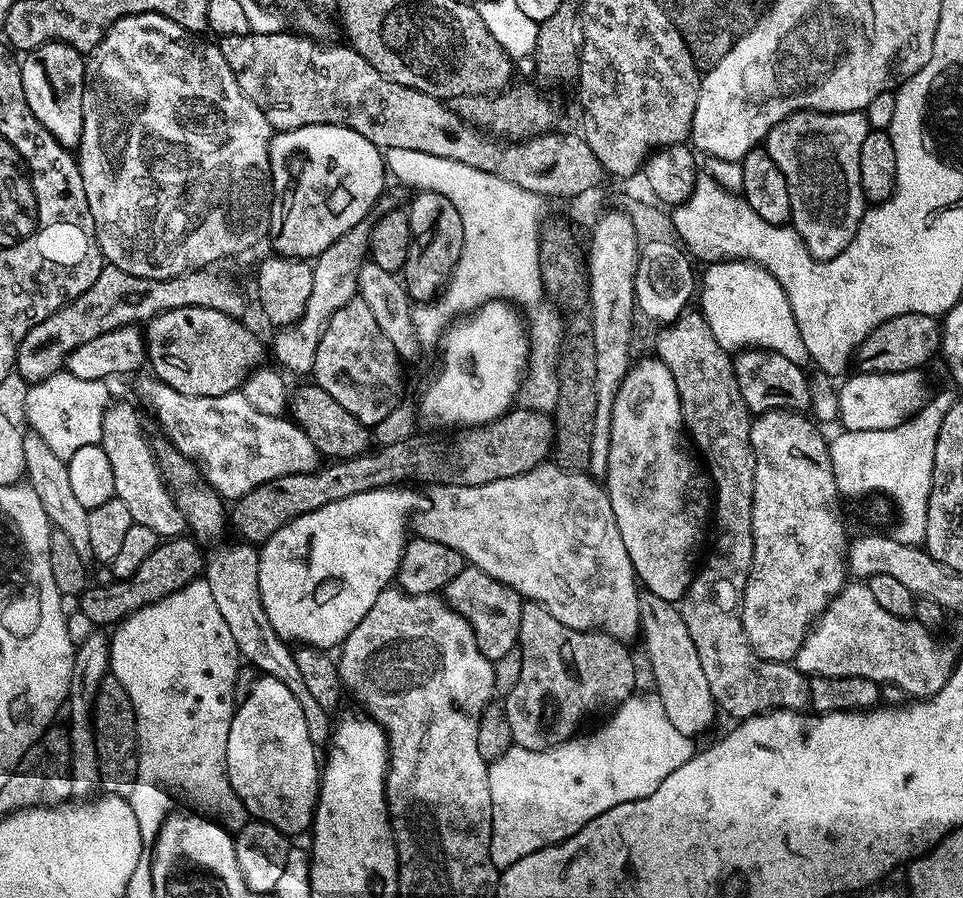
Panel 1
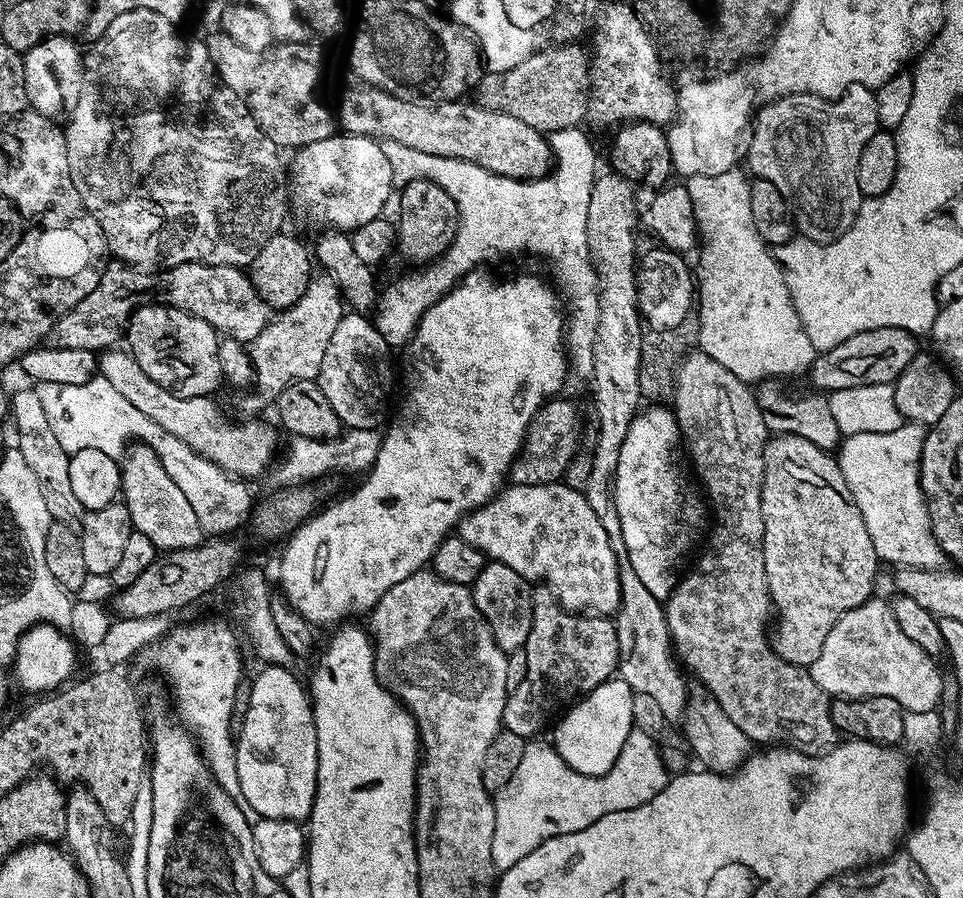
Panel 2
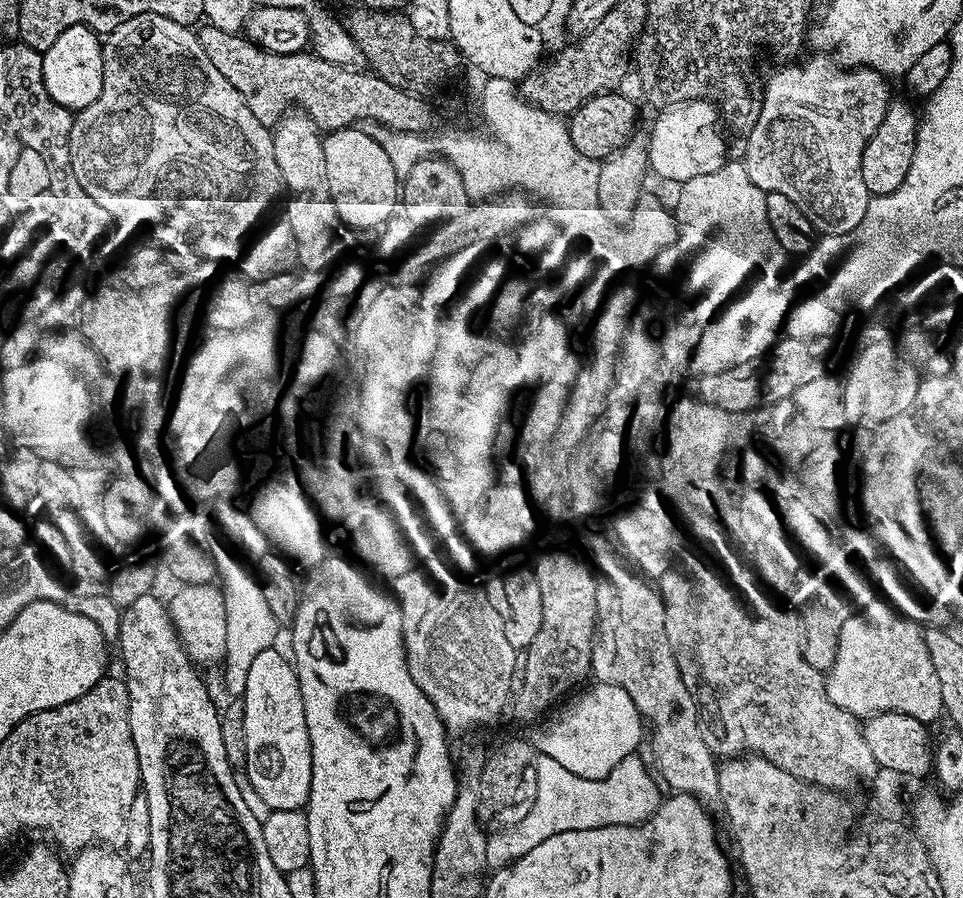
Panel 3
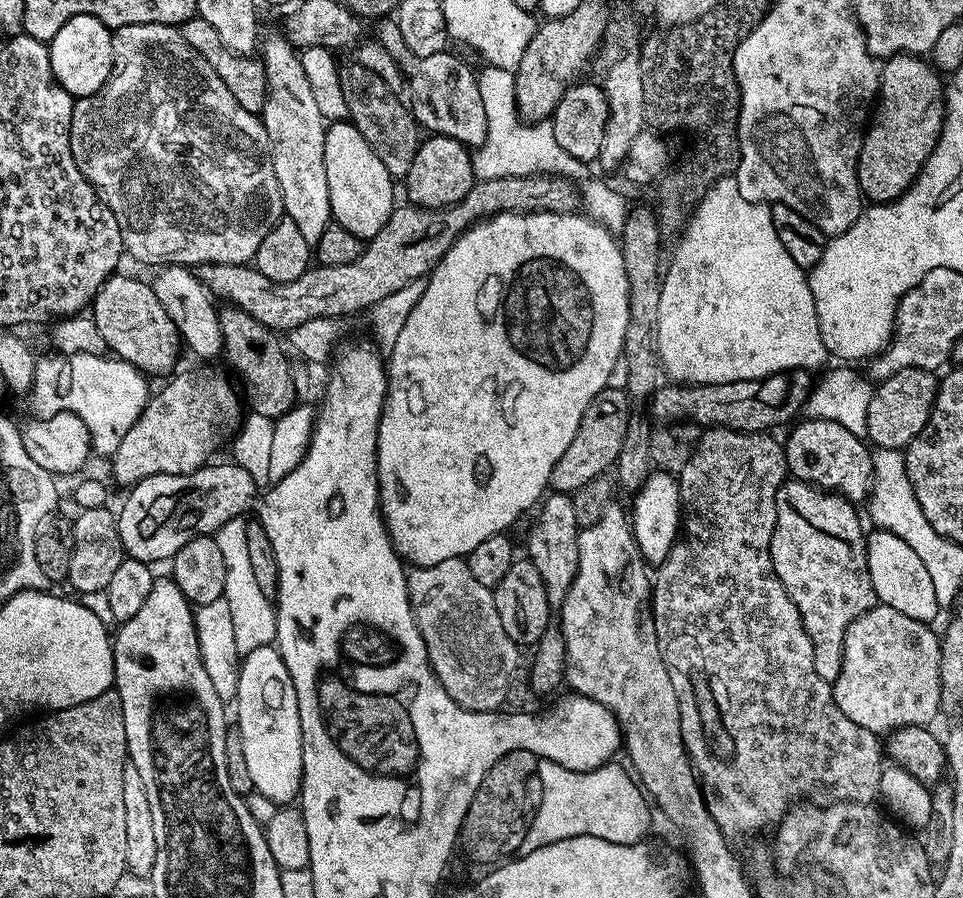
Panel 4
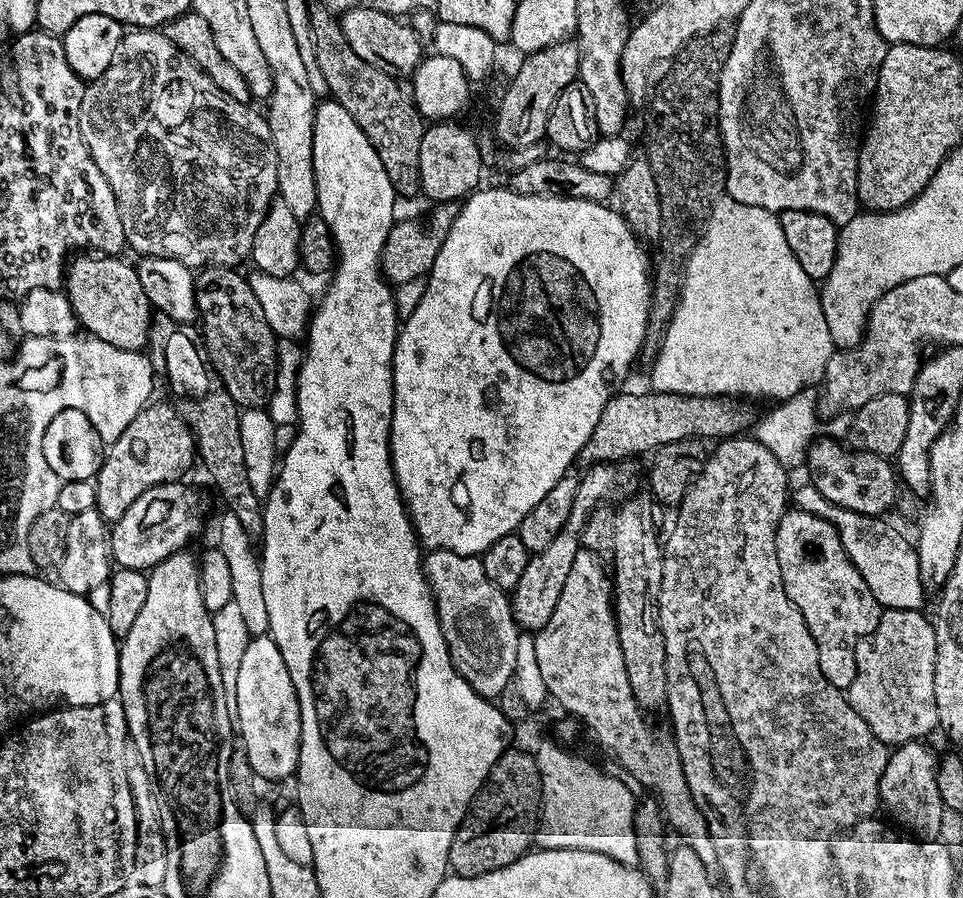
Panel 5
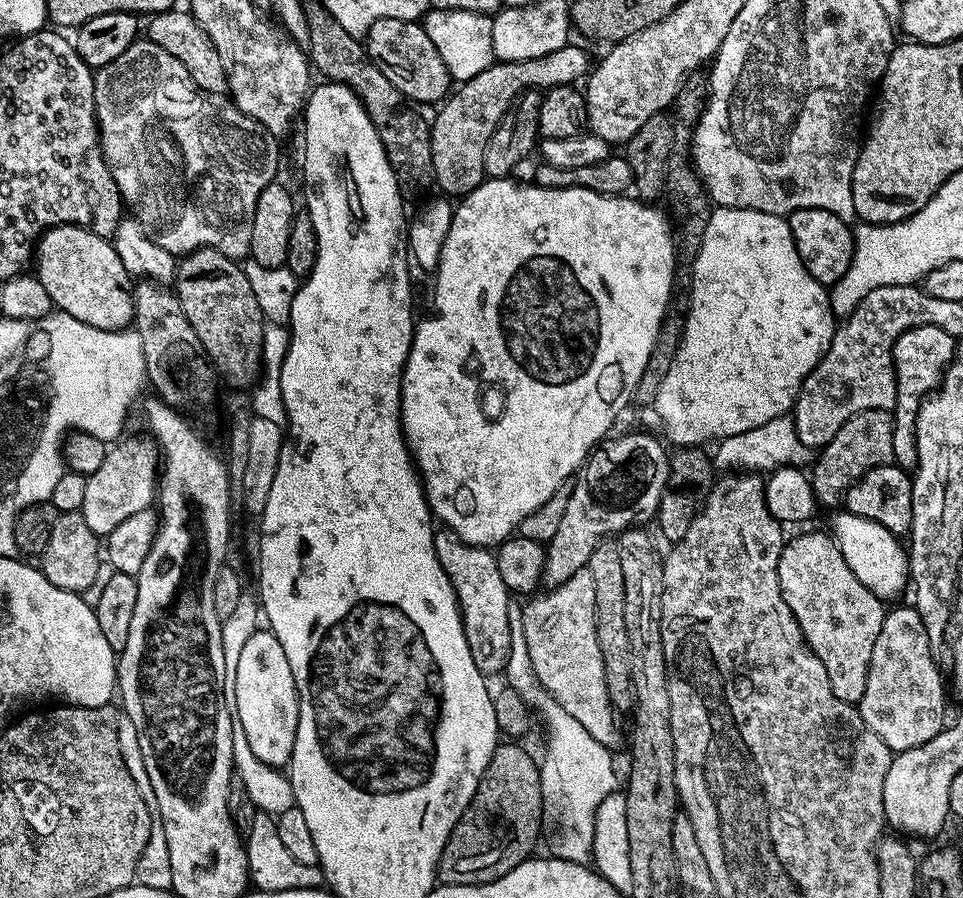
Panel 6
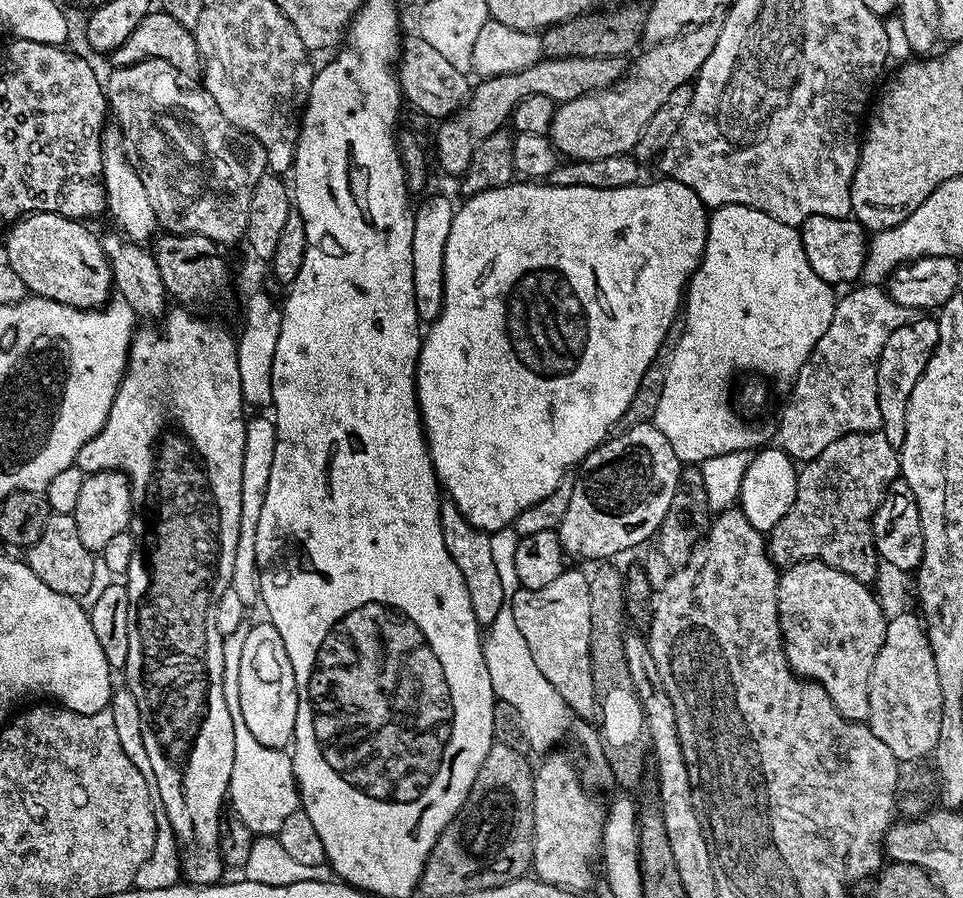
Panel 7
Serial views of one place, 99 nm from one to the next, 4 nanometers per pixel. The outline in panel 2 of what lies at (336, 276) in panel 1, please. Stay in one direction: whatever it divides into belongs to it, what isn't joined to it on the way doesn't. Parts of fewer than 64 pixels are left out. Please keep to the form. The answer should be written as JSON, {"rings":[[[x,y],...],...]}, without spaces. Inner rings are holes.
{"rings":[[[331,274],[313,275],[306,286],[306,294],[302,294],[294,306],[273,315],[266,330],[262,330],[262,334],[251,341],[250,355],[252,365],[256,368],[254,388],[257,388],[257,392],[247,393],[249,396],[244,400],[244,408],[248,412],[245,413],[260,414],[267,404],[269,407],[279,398],[280,392],[296,380],[315,380],[318,370],[322,370],[326,345],[345,315],[346,301],[336,277]]]}

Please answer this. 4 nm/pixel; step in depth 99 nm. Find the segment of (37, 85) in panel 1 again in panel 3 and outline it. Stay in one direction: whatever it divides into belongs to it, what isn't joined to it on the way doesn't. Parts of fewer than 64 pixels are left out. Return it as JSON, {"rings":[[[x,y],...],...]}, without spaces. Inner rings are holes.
{"rings":[[[79,24],[62,30],[54,46],[47,48],[42,55],[44,57],[42,82],[46,86],[46,94],[50,94],[50,98],[54,98],[58,106],[69,110],[79,110],[85,108],[90,102],[94,102],[94,98],[98,98],[98,94],[102,92],[102,40],[91,28]]]}

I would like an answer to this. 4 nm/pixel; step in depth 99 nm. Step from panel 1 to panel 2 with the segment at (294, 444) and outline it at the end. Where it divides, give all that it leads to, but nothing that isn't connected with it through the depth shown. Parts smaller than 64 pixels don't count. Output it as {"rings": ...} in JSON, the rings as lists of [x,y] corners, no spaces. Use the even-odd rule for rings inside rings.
{"rings":[[[104,350],[99,353],[99,375],[104,376],[106,382],[110,382],[110,386],[114,386],[114,390],[118,390],[118,394],[122,394],[128,401],[134,402],[134,406],[137,410],[142,410],[142,414],[146,414],[146,418],[158,422],[158,426],[162,426],[162,430],[170,430],[170,434],[174,434],[174,438],[182,438],[182,442],[186,442],[186,446],[190,446],[190,450],[202,454],[207,460],[214,462],[222,470],[231,472],[234,476],[253,478],[252,476],[262,475],[268,467],[269,469],[273,467],[278,452],[276,454],[276,432],[270,425],[263,424],[260,418],[244,418],[248,420],[242,421],[241,424],[235,424],[234,421],[228,420],[227,414],[215,404],[215,399],[212,396],[178,398],[174,394],[170,394],[170,390],[162,390],[162,386],[158,386],[158,382],[154,382],[154,378],[150,378],[150,374],[146,374],[146,370],[142,370],[142,366],[138,366],[131,351],[116,351]]]}

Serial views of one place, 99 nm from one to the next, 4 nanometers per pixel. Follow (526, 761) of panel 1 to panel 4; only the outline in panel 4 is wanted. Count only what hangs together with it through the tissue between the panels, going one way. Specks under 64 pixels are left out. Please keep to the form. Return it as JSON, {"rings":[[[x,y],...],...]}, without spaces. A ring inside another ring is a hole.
{"rings":[[[540,760],[536,765],[540,805],[537,808],[535,805],[531,813],[520,852],[533,852],[542,846],[550,846],[550,842],[575,836],[606,838],[606,842],[619,844],[641,843],[652,824],[653,809],[633,773],[625,765],[624,769],[616,763],[609,762],[589,772],[575,772],[566,770],[566,766],[558,766],[558,762]]]}

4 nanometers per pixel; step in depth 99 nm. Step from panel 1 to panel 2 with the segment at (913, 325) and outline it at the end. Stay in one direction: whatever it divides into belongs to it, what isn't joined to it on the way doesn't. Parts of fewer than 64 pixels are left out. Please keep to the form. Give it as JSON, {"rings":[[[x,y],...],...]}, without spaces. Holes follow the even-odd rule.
{"rings":[[[898,326],[862,330],[854,334],[854,338],[838,342],[834,350],[819,353],[806,373],[807,379],[812,379],[812,384],[816,387],[813,389],[820,394],[875,384],[895,385],[902,370],[906,370],[906,366],[910,366],[910,362],[918,355],[915,339],[917,337],[909,329]]]}

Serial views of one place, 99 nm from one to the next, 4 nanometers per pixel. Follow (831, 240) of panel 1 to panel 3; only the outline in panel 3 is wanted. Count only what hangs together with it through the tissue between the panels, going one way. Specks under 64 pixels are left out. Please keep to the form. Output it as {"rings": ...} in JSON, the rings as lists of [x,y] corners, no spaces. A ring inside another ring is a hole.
{"rings":[[[812,56],[801,64],[788,64],[763,81],[764,97],[760,99],[758,122],[754,122],[746,137],[748,145],[744,148],[742,163],[754,186],[766,194],[786,194],[786,198],[806,214],[813,233],[845,236],[862,222],[862,214],[866,214],[870,197],[866,182],[862,182],[862,150],[866,150],[866,142],[874,138],[874,130],[882,126],[894,92],[888,89],[889,77],[881,72],[873,68],[847,69],[828,56]]]}

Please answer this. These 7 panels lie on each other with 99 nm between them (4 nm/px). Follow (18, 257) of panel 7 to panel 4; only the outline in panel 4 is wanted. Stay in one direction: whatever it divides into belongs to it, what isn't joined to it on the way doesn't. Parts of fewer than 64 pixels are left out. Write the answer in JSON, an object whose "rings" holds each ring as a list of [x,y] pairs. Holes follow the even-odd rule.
{"rings":[[[113,274],[96,291],[90,305],[92,321],[98,326],[98,334],[102,334],[105,349],[145,374],[171,373],[176,355],[182,352],[180,333],[174,322],[170,322],[170,314],[162,310],[162,302],[158,302],[147,279],[135,280],[132,276],[120,275]]]}

